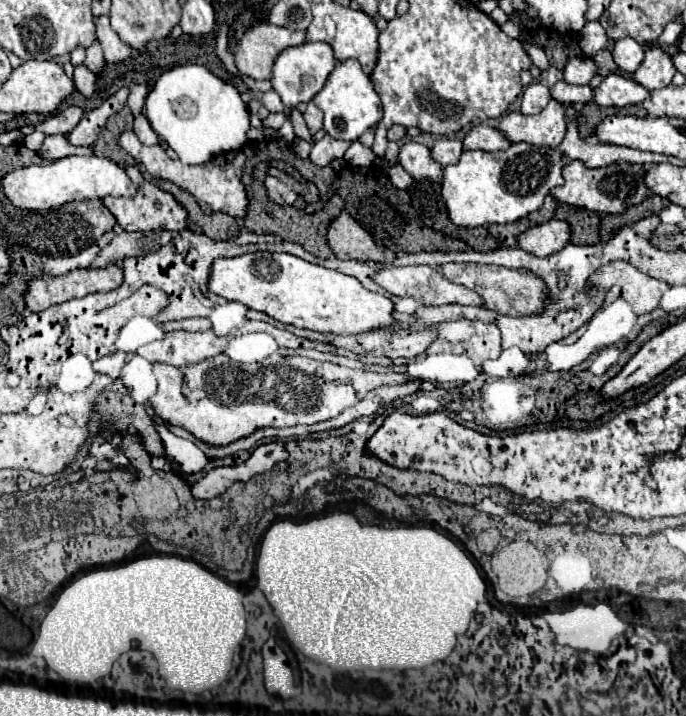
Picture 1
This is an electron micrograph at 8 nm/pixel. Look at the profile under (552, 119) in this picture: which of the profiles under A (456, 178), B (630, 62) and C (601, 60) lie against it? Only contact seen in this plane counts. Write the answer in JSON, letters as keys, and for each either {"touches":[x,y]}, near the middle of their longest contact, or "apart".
{"A":{"touches":[533,144]},"B":"apart","C":"apart"}

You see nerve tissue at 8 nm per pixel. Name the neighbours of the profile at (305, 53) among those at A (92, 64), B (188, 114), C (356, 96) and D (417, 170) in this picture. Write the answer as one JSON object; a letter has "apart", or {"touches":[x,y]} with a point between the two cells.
{"A":"apart","B":"apart","C":{"touches":[325,82]},"D":"apart"}

